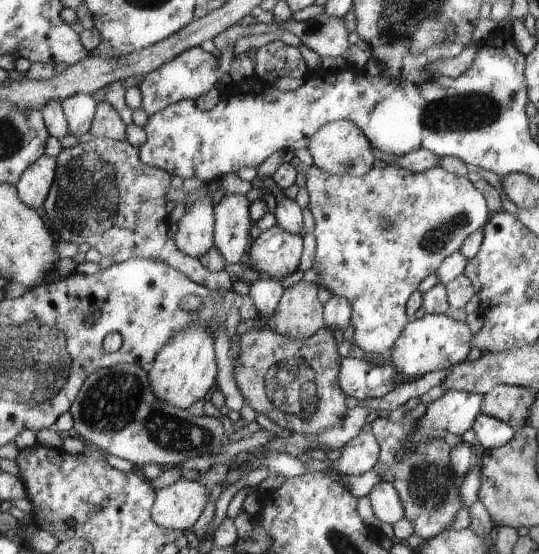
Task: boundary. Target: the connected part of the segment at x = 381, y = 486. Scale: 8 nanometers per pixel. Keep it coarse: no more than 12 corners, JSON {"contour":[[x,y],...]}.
{"contour":[[382,480],[368,496],[375,517],[393,526],[405,517],[398,490]]}

